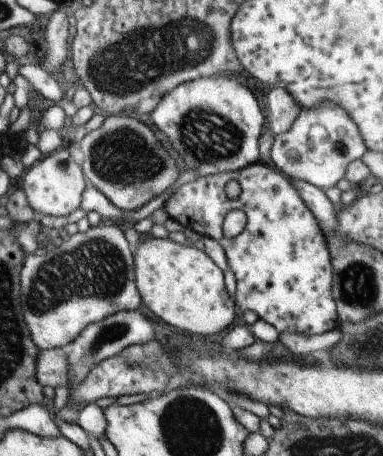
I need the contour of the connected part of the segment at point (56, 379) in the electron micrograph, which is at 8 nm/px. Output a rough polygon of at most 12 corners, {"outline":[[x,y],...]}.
{"outline":[[38,352],[34,378],[41,387],[66,388],[66,354]]}

